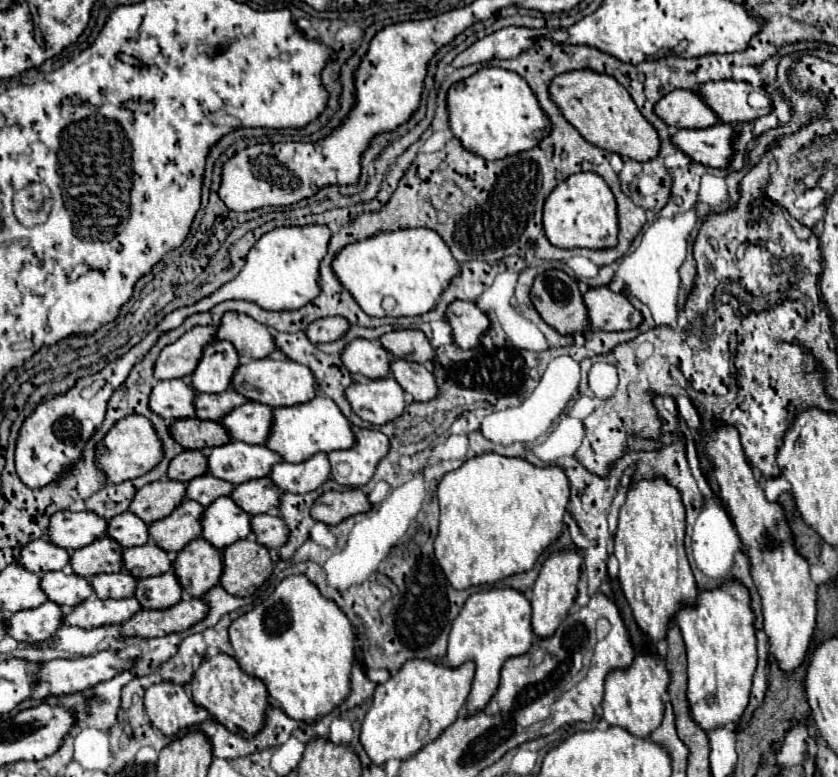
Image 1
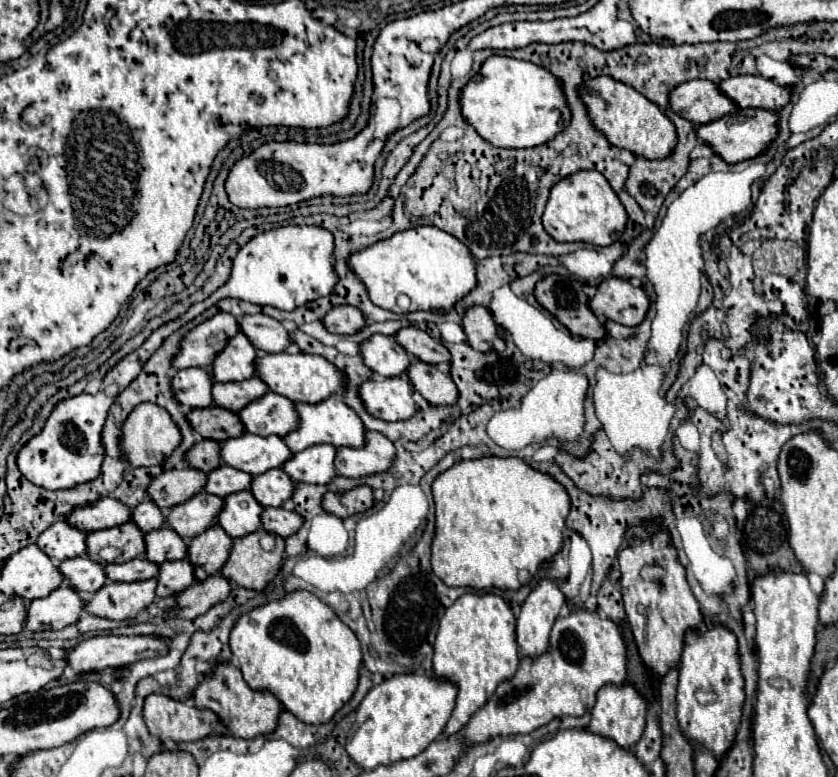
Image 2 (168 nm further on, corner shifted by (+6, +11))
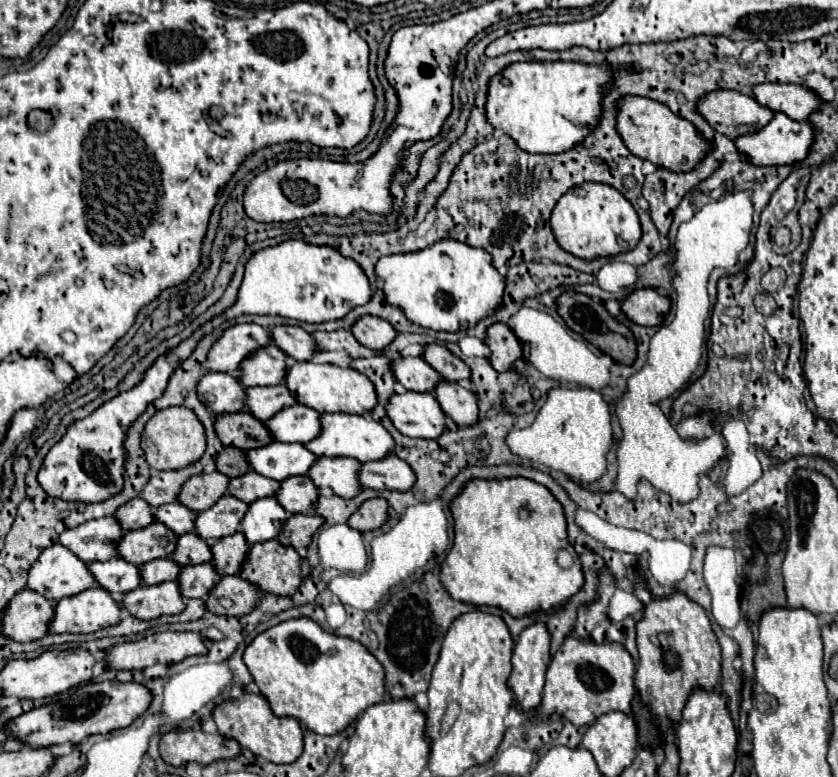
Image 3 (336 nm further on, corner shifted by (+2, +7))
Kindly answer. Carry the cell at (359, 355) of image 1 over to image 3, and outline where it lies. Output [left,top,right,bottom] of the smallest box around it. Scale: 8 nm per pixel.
[390,356,440,392]

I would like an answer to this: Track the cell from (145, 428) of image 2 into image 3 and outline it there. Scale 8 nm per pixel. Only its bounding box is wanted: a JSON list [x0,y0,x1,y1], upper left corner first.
[140,408,206,470]

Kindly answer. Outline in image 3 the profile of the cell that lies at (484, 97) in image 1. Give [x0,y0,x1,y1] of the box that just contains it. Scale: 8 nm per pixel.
[486,62,610,154]

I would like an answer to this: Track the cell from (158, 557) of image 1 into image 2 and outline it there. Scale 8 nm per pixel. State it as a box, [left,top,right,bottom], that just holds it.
[146,526,188,564]

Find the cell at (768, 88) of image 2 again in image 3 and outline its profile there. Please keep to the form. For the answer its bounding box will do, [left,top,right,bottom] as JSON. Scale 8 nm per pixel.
[752,82,820,120]

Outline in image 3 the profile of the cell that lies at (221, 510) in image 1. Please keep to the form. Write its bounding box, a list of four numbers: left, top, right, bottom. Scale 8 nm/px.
[240,496,288,544]

